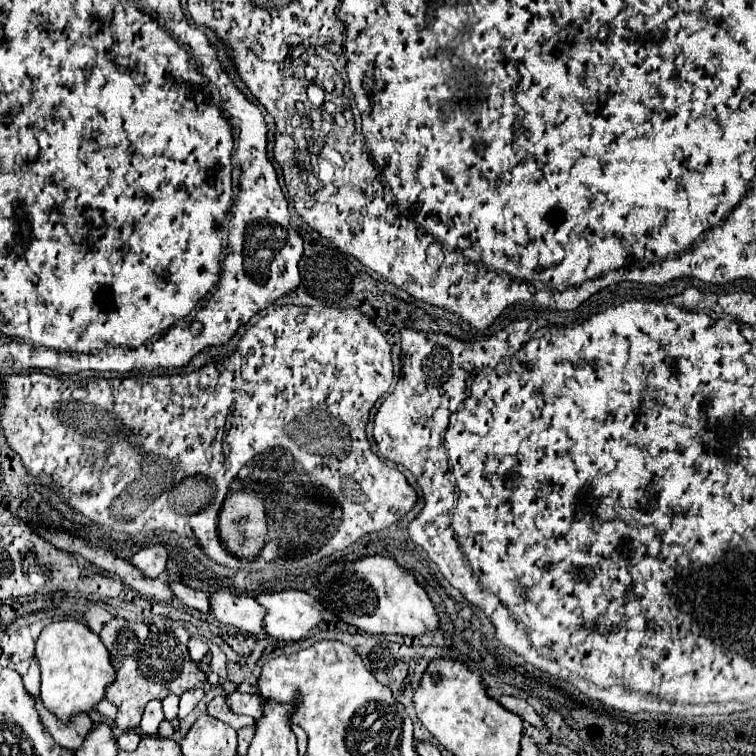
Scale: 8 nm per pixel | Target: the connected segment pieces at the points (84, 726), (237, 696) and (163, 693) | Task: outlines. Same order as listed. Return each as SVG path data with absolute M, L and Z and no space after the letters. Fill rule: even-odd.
M35 697L35 699L37 699L37 711L41 715L41 721L47 727L47 731L51 733L51 737L57 741L57 745L63 745L63 747L67 747L71 751L79 749L79 745L83 745L87 733L91 733L91 729L93 729L93 721L89 719L89 715L75 717L71 723L65 725L51 711L47 711L41 705L39 697Z
M231 693L227 695L227 705L233 713L241 713L241 715L249 715L253 719L263 715L263 705L265 705L265 697L259 693Z
M113 619L99 635L109 651L111 665L117 669L115 683L107 687L107 699L119 709L115 719L119 731L137 731L143 709L151 699L161 701L171 693L183 695L189 689L203 689L207 685L205 673L189 657L187 643L179 641L169 629Z

